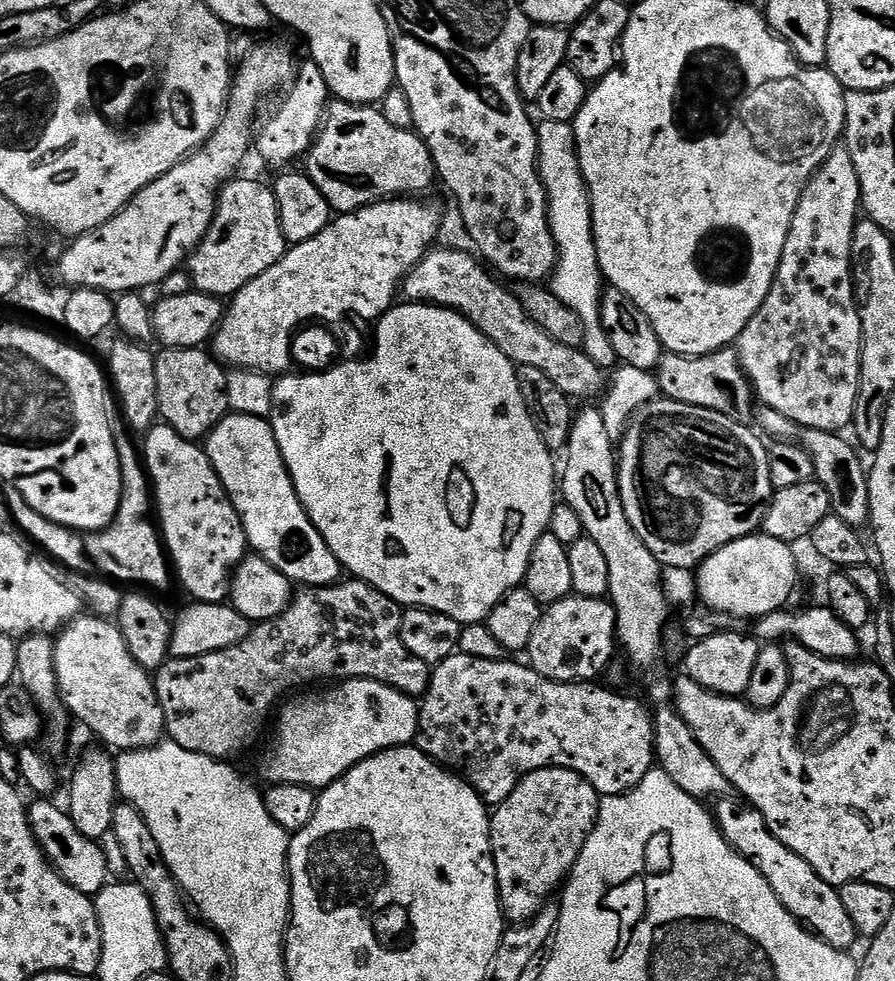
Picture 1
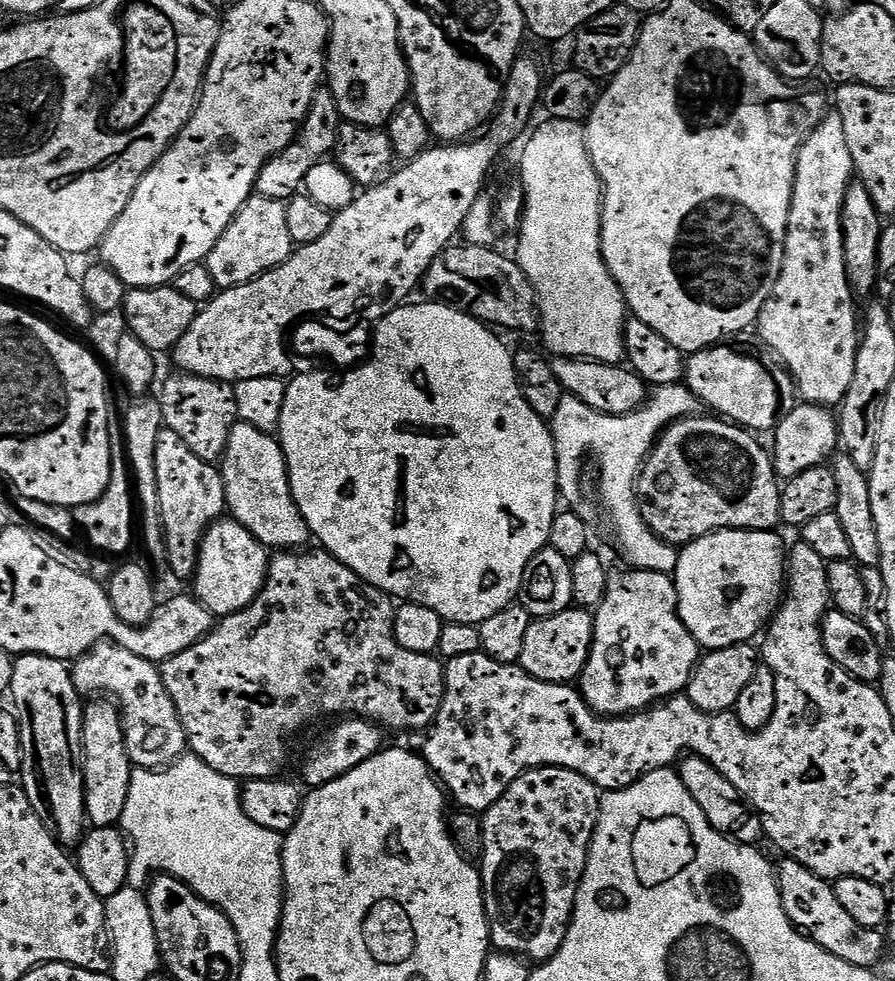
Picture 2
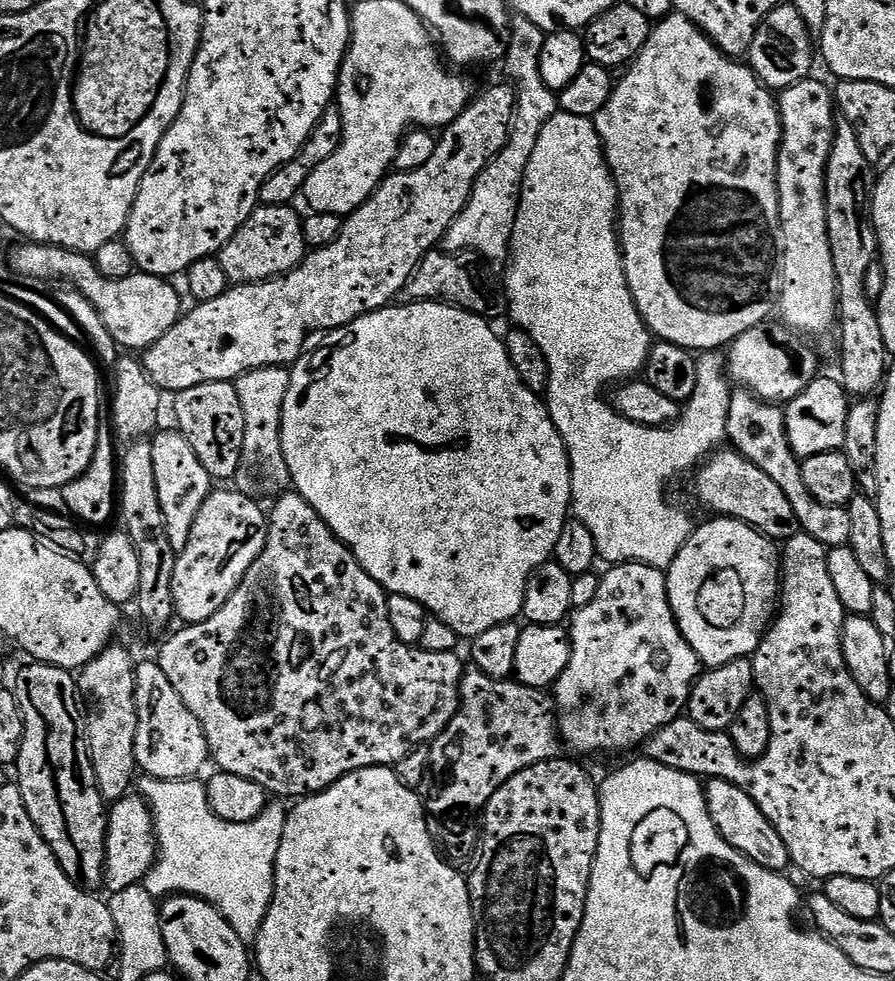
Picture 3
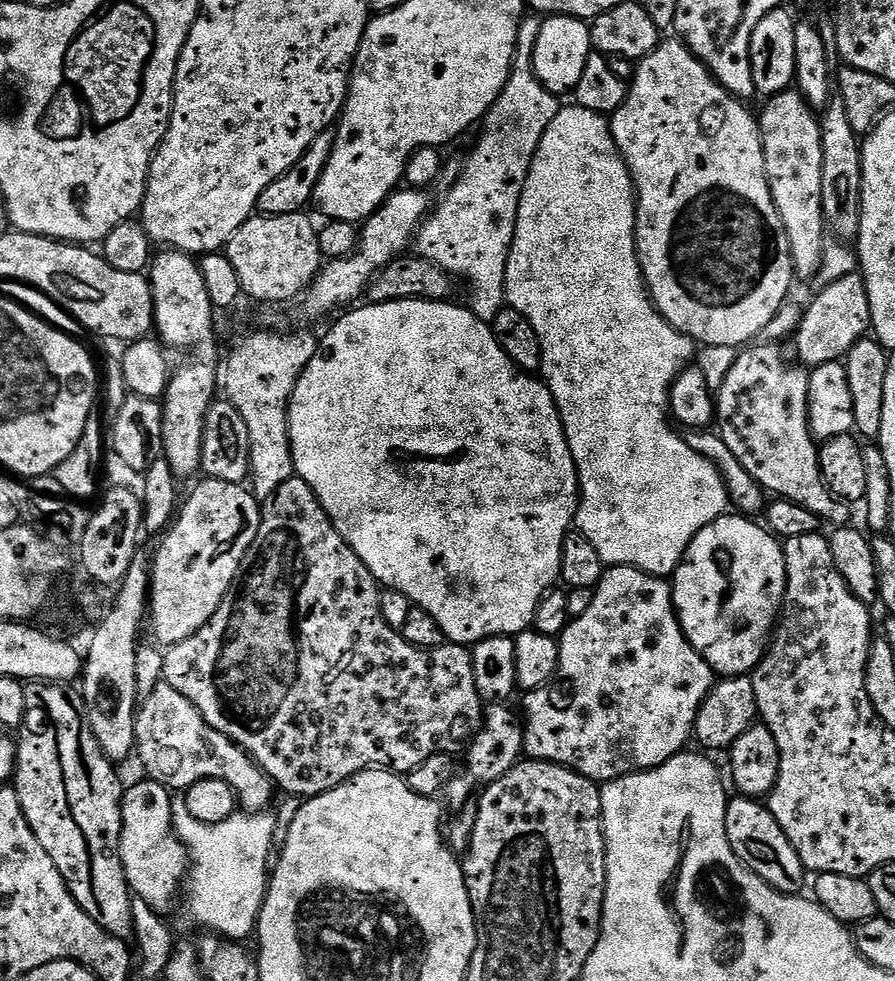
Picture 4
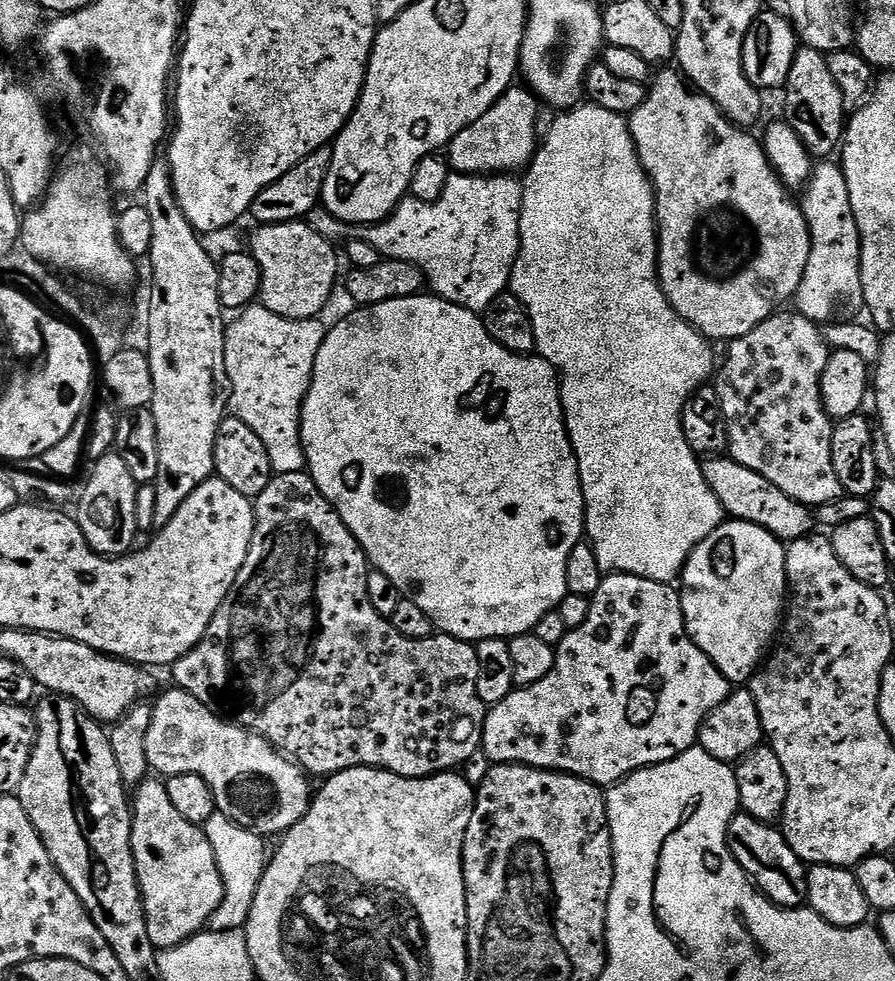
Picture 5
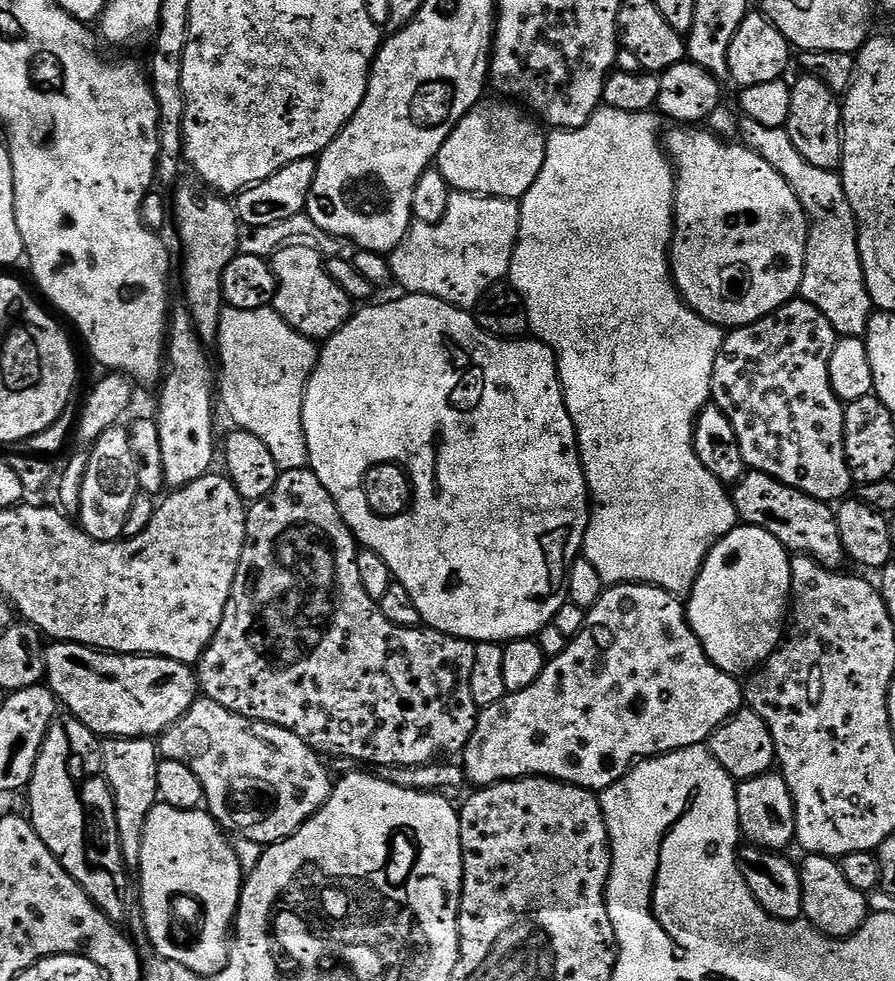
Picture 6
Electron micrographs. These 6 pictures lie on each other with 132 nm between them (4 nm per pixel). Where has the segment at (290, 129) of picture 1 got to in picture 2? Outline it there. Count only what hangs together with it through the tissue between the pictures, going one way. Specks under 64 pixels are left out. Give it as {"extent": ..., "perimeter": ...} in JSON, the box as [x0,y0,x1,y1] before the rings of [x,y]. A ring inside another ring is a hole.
{"extent":[255,90,342,201],"perimeter":[[[321,90],[312,99],[312,105],[308,111],[308,117],[300,125],[295,140],[286,150],[282,150],[274,158],[262,166],[262,170],[256,179],[255,195],[274,198],[275,200],[289,201],[303,189],[306,182],[306,174],[314,170],[314,166],[325,163],[335,153],[336,143],[340,137],[340,125],[342,117],[338,110],[338,102],[331,90]]]}

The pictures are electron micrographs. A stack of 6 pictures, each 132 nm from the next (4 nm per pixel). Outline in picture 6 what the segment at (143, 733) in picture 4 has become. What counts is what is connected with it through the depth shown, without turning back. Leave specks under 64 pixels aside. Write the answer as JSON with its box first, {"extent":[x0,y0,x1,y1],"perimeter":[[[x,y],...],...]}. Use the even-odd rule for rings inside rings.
{"extent":[158,698,334,846],"perimeter":[[[207,698],[196,699],[194,706],[190,706],[187,714],[173,728],[168,728],[162,733],[158,740],[158,751],[163,759],[182,762],[186,766],[190,766],[194,770],[194,774],[198,774],[198,782],[202,782],[207,811],[211,812],[221,828],[225,830],[231,829],[230,827],[237,828],[237,833],[241,837],[252,839],[263,846],[276,844],[279,840],[285,840],[287,836],[295,834],[327,802],[328,796],[332,793],[334,780],[333,777],[328,777],[328,768],[320,761],[323,760],[321,753],[315,752],[310,745],[302,742],[302,738],[298,738],[298,734],[294,734],[282,726],[274,726],[266,722],[242,718],[238,714],[226,710],[226,706],[218,706],[218,702]]]}

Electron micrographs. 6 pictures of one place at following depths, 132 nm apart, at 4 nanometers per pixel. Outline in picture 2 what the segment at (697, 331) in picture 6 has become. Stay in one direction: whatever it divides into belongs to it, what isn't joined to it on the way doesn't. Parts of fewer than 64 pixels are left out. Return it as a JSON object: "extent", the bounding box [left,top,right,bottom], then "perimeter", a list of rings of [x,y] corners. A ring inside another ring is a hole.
{"extent":[514,118,698,573],"perimeter":[[[551,118],[545,119],[543,122],[545,124],[542,125],[536,133],[533,131],[531,135],[523,141],[523,144],[525,144],[524,153],[520,156],[521,181],[519,180],[519,183],[524,189],[524,214],[518,221],[518,227],[520,227],[520,241],[516,244],[514,259],[516,263],[522,266],[526,278],[530,278],[530,282],[536,291],[536,301],[540,303],[540,328],[542,329],[542,333],[544,332],[545,346],[543,345],[543,347],[547,349],[553,357],[574,356],[582,360],[601,360],[603,364],[620,364],[626,356],[624,350],[626,305],[624,303],[622,290],[618,286],[618,282],[614,282],[614,278],[610,274],[610,270],[606,266],[604,255],[602,254],[600,215],[602,214],[602,206],[604,205],[604,189],[601,188],[600,179],[594,170],[594,162],[590,162],[588,144],[584,141],[585,125],[575,120],[554,120]],[[680,386],[675,390],[668,390],[657,404],[645,403],[643,408],[632,412],[628,416],[607,416],[590,406],[586,406],[578,398],[565,395],[558,405],[558,414],[550,421],[554,446],[556,447],[556,487],[559,495],[569,500],[569,505],[576,506],[580,500],[580,483],[584,480],[584,456],[596,456],[596,468],[600,471],[600,500],[604,503],[604,508],[608,511],[608,516],[612,519],[612,532],[616,535],[616,540],[620,543],[620,548],[633,560],[635,567],[649,572],[675,573],[677,549],[671,544],[667,544],[662,538],[658,538],[646,526],[636,502],[636,478],[640,474],[640,469],[648,453],[652,451],[653,444],[656,443],[661,432],[672,423],[686,416],[697,415],[698,401],[693,392],[687,387]]]}

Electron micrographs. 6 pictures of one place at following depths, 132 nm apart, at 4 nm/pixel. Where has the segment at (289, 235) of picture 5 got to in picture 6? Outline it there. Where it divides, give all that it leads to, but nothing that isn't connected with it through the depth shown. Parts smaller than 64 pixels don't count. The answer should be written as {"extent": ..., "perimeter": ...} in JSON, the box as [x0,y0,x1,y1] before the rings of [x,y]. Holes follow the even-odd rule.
{"extent":[270,244,354,342],"perimeter":[[[288,244],[277,250],[270,263],[276,275],[275,315],[281,316],[295,332],[301,332],[310,341],[323,342],[352,317],[354,302],[346,290],[330,278],[325,257],[320,257],[318,249],[308,244]]]}

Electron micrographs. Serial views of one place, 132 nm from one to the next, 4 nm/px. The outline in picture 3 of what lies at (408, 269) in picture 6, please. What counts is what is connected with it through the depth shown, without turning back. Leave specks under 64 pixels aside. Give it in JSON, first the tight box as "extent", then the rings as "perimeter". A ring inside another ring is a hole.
{"extent":[443,15,558,261],"perimeter":[[[513,15],[508,30],[508,52],[502,67],[508,71],[507,79],[516,90],[516,119],[508,144],[488,163],[486,170],[477,178],[476,185],[468,199],[468,205],[458,214],[458,218],[445,232],[443,251],[475,254],[485,261],[507,261],[512,247],[514,222],[518,218],[518,206],[522,194],[522,182],[530,154],[538,146],[538,138],[550,118],[558,111],[558,96],[542,80],[539,69],[539,54],[546,45],[547,35],[530,18]]]}

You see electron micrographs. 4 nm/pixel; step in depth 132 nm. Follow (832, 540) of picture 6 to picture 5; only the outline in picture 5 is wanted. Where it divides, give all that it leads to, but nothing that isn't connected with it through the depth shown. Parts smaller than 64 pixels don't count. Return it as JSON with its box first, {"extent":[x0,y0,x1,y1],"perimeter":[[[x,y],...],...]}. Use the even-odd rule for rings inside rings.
{"extent":[700,454,813,542],"perimeter":[[[724,454],[705,459],[700,469],[706,478],[706,486],[714,490],[714,498],[718,498],[718,502],[731,519],[745,520],[762,526],[782,542],[797,540],[813,531],[813,509],[778,490],[778,486],[762,478],[762,474],[742,466],[738,461]]]}

